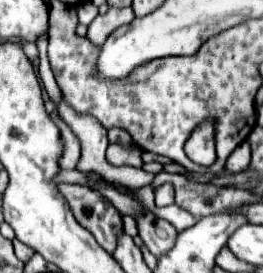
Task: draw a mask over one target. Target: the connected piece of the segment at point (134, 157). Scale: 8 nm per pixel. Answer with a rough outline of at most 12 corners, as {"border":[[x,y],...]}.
{"border":[[108,146],[106,160],[112,166],[144,164],[140,148]]}

